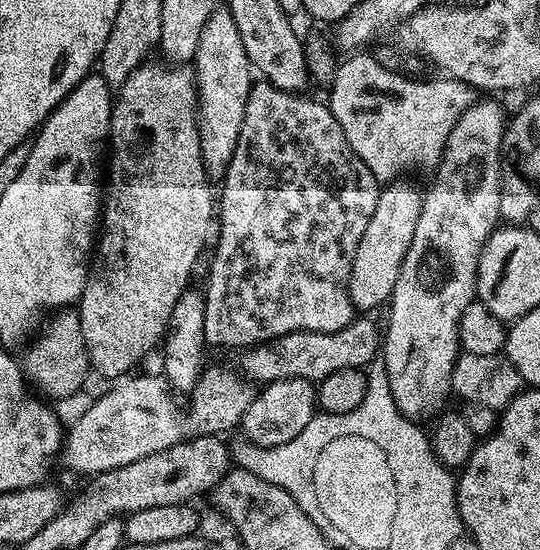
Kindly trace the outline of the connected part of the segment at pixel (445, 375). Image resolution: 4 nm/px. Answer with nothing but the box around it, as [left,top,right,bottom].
[380,97,508,421]

